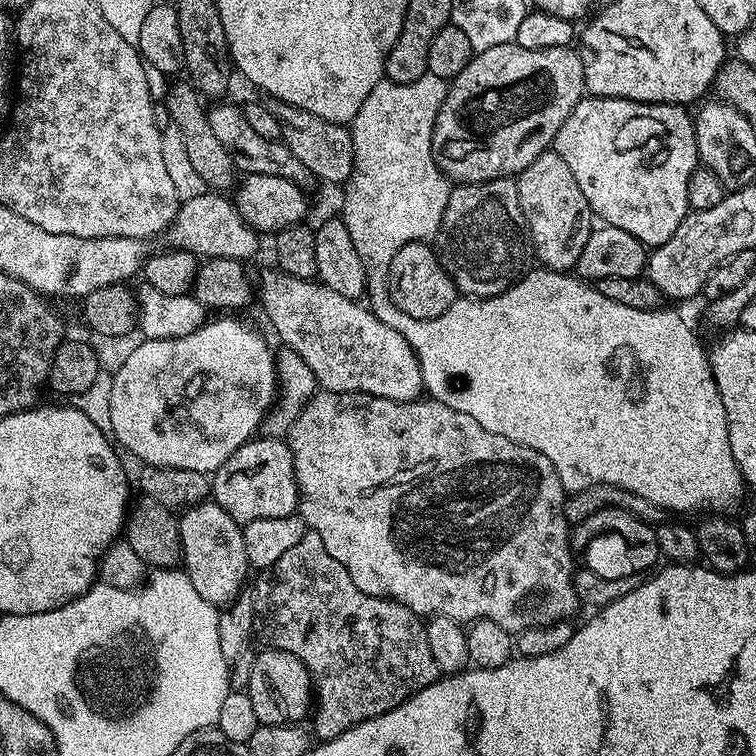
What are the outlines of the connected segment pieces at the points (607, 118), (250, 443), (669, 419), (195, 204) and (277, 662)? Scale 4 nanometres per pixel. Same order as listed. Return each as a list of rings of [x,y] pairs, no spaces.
[[[589,95],[580,100],[578,106],[574,106],[570,118],[566,118],[566,122],[562,122],[554,141],[554,150],[562,158],[562,162],[566,162],[566,166],[570,166],[570,174],[574,174],[574,182],[578,182],[582,194],[586,194],[586,202],[592,207],[593,213],[599,219],[601,216],[604,219],[601,221],[605,225],[634,234],[634,238],[641,240],[645,246],[665,244],[674,234],[674,230],[678,230],[678,226],[689,215],[686,186],[690,186],[690,174],[694,174],[694,170],[698,167],[700,155],[696,145],[696,126],[687,107],[678,104],[643,104],[637,100],[619,100],[617,96]]]
[[[280,438],[247,440],[218,470],[211,473],[211,499],[216,501],[230,518],[249,524],[258,518],[286,518],[298,508],[298,489],[294,474],[294,458],[287,443]]]
[[[543,266],[533,267],[497,296],[457,298],[445,312],[438,314],[438,318],[428,320],[428,328],[440,328],[440,324],[444,324],[444,344],[440,344],[444,352],[440,352],[440,360],[448,360],[448,364],[440,364],[440,372],[422,372],[423,391],[454,410],[462,410],[462,414],[470,414],[478,426],[486,426],[486,430],[494,430],[494,434],[502,434],[502,438],[510,438],[510,442],[525,444],[546,454],[554,470],[558,470],[565,493],[577,492],[595,484],[613,484],[654,502],[669,513],[692,512],[695,508],[712,508],[708,510],[723,513],[723,508],[732,508],[739,502],[740,495],[746,492],[746,485],[730,450],[726,410],[722,406],[716,380],[712,377],[710,356],[692,333],[691,326],[678,313],[660,311],[659,307],[634,310],[634,306],[610,302],[606,294],[575,275],[554,272]]]
[[[205,191],[198,198],[183,201],[172,219],[172,227],[166,233],[173,249],[181,252],[192,252],[198,258],[226,258],[248,262],[248,259],[260,248],[257,229],[253,228],[243,214],[236,208],[231,199],[215,191]]]
[[[269,647],[268,652],[257,651],[253,668],[250,670],[250,680],[246,689],[250,702],[254,705],[254,714],[258,714],[261,724],[295,724],[309,715],[314,704],[314,689],[312,677],[308,675],[308,667],[295,656],[293,652],[282,652],[279,648]]]

